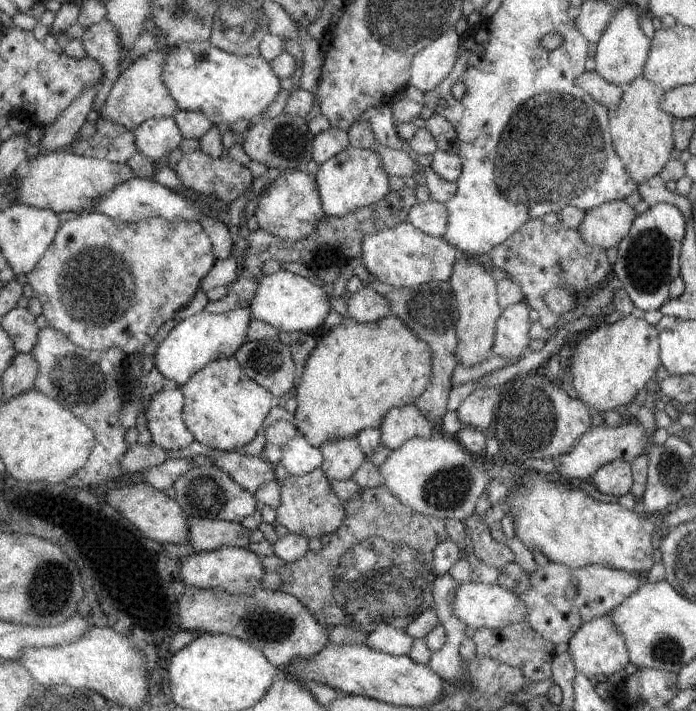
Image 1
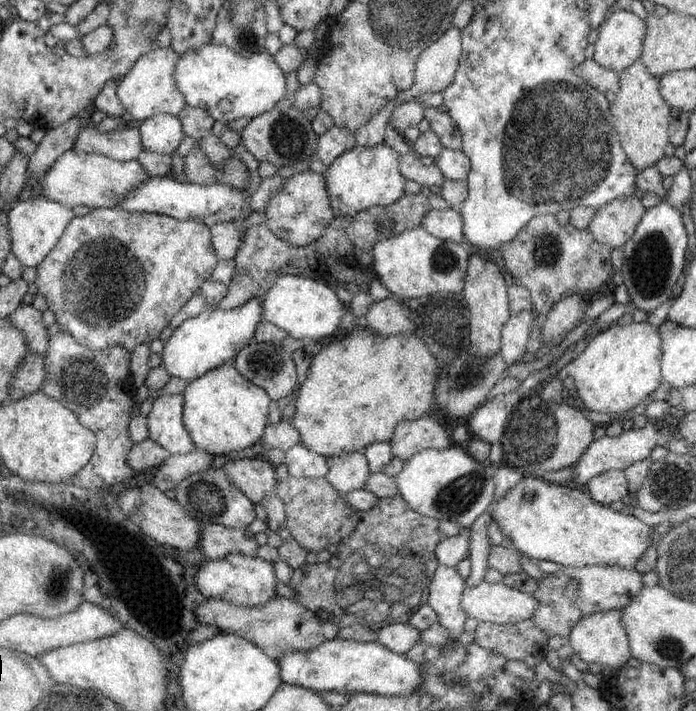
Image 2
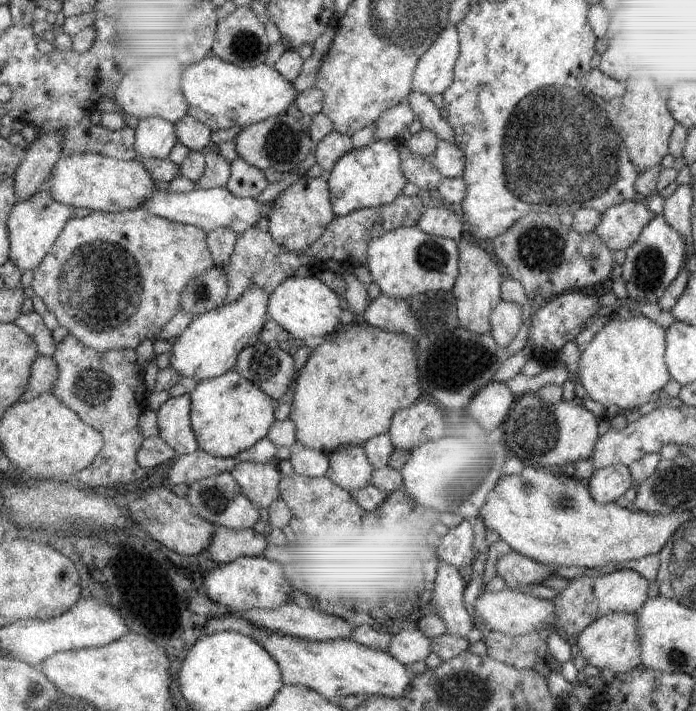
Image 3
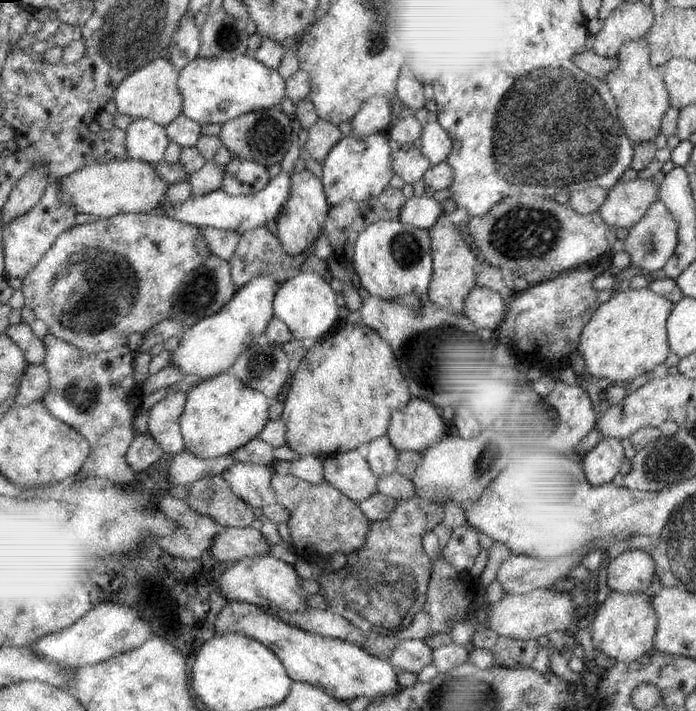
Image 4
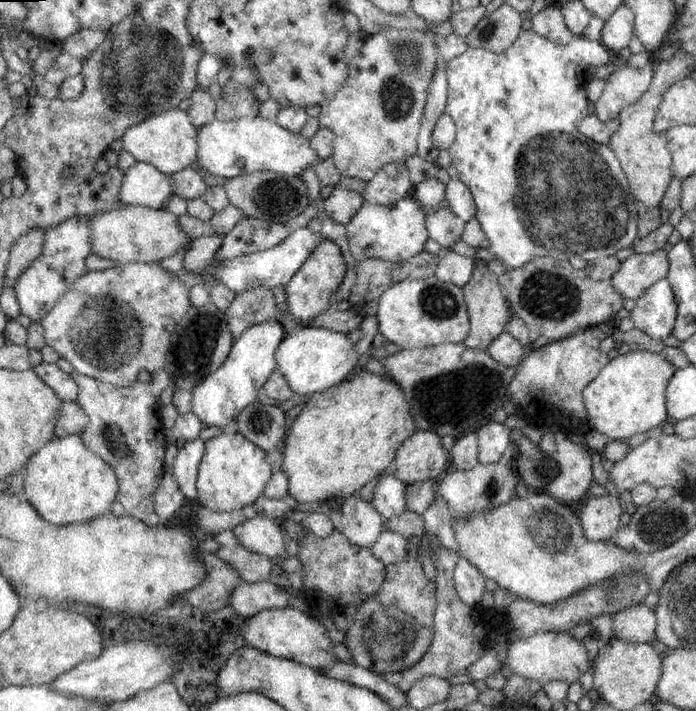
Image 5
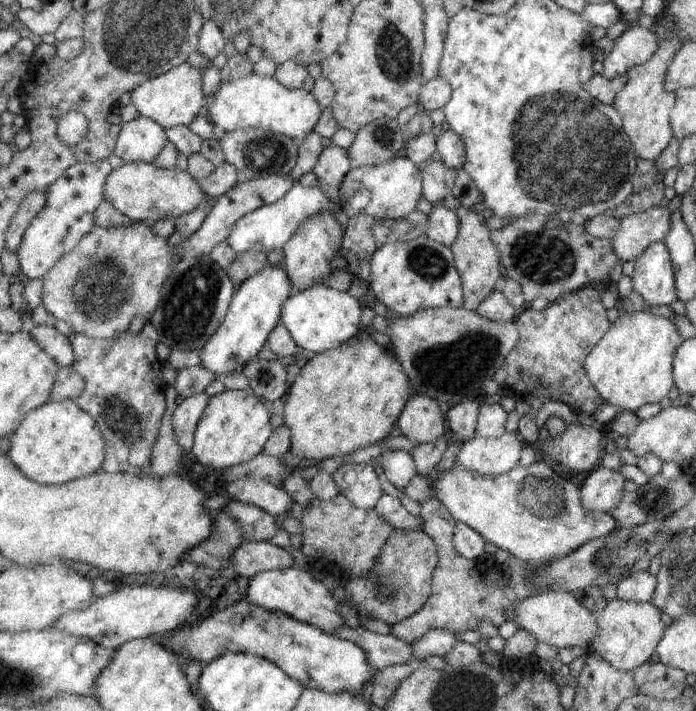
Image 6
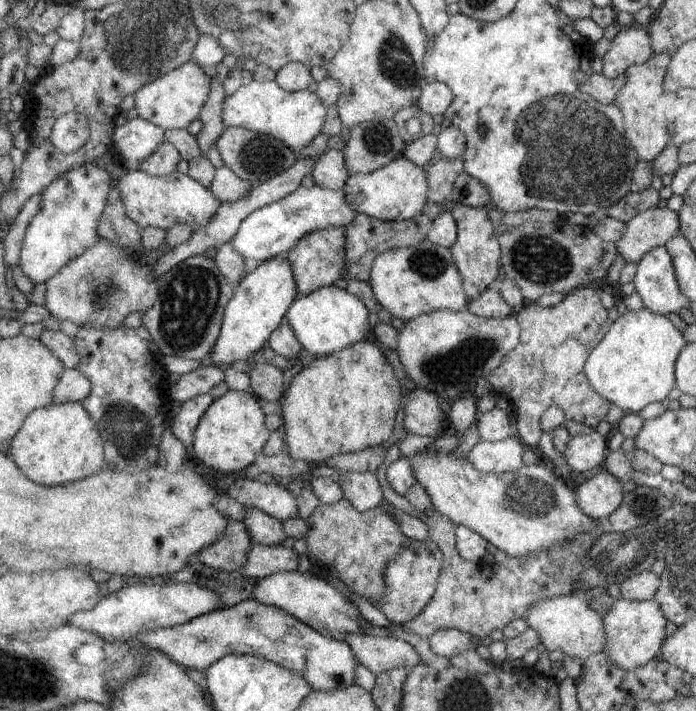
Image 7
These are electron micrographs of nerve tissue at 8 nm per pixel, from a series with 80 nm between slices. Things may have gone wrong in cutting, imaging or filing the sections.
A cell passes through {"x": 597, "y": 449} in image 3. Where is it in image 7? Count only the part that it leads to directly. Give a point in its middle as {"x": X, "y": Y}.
{"x": 684, "y": 438}

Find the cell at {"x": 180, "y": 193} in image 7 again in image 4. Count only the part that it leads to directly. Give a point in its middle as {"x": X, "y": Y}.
{"x": 108, "y": 189}

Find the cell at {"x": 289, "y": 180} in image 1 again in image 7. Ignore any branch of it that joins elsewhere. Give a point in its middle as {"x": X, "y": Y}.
{"x": 316, "y": 261}

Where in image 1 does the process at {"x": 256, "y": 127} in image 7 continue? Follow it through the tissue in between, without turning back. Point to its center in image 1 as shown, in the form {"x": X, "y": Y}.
{"x": 225, "y": 88}

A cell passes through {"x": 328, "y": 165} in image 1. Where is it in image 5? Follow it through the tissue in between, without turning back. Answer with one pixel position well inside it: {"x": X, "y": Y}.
{"x": 395, "y": 233}

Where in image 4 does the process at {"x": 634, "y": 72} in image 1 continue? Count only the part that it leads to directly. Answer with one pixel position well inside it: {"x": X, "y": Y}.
{"x": 629, "y": 22}

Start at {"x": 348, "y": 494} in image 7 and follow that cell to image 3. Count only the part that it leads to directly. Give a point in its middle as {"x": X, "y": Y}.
{"x": 349, "y": 468}

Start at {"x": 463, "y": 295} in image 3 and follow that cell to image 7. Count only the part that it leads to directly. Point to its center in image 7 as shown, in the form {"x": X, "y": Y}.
{"x": 476, "y": 253}

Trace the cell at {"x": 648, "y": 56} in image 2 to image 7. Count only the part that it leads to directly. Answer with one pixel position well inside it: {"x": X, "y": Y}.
{"x": 695, "y": 65}

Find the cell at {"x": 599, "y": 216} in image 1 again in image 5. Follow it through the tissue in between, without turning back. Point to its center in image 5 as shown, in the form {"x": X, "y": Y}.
{"x": 639, "y": 272}

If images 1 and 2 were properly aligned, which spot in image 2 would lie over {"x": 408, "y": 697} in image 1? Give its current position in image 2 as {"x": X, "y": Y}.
{"x": 403, "y": 690}

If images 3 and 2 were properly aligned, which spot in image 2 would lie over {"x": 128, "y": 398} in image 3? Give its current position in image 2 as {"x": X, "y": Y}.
{"x": 125, "y": 399}

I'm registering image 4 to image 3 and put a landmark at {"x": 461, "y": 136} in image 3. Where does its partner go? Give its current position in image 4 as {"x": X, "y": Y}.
{"x": 448, "y": 123}

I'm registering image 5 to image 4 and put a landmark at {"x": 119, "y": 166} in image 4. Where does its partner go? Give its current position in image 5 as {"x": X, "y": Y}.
{"x": 122, "y": 211}

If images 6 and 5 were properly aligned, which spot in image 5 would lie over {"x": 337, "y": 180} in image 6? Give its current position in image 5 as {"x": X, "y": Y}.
{"x": 346, "y": 226}

